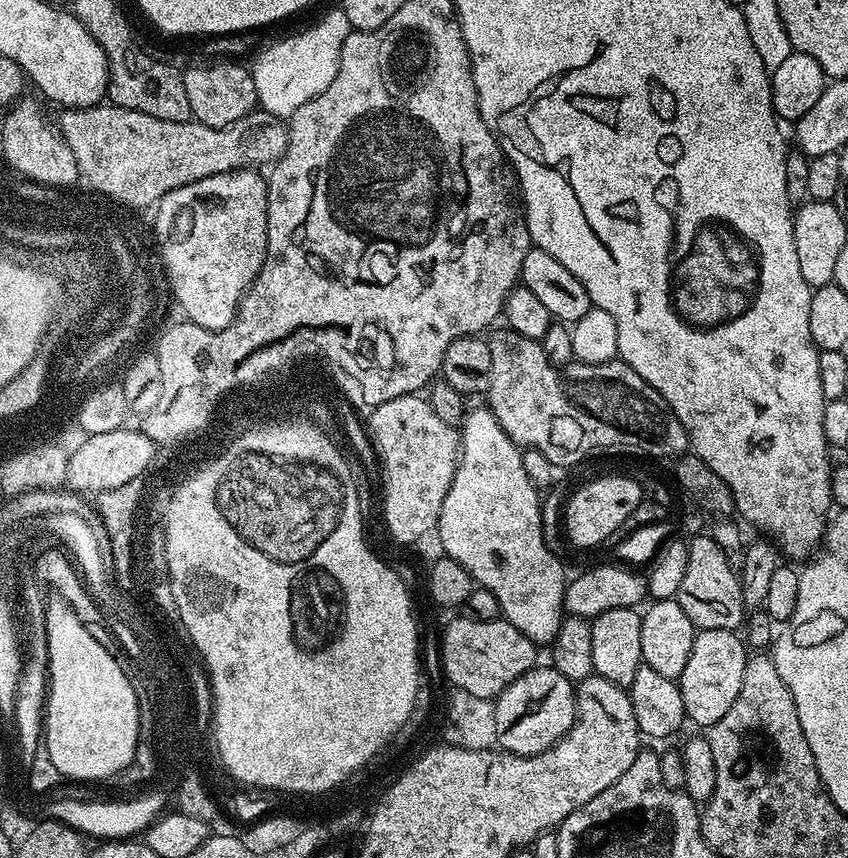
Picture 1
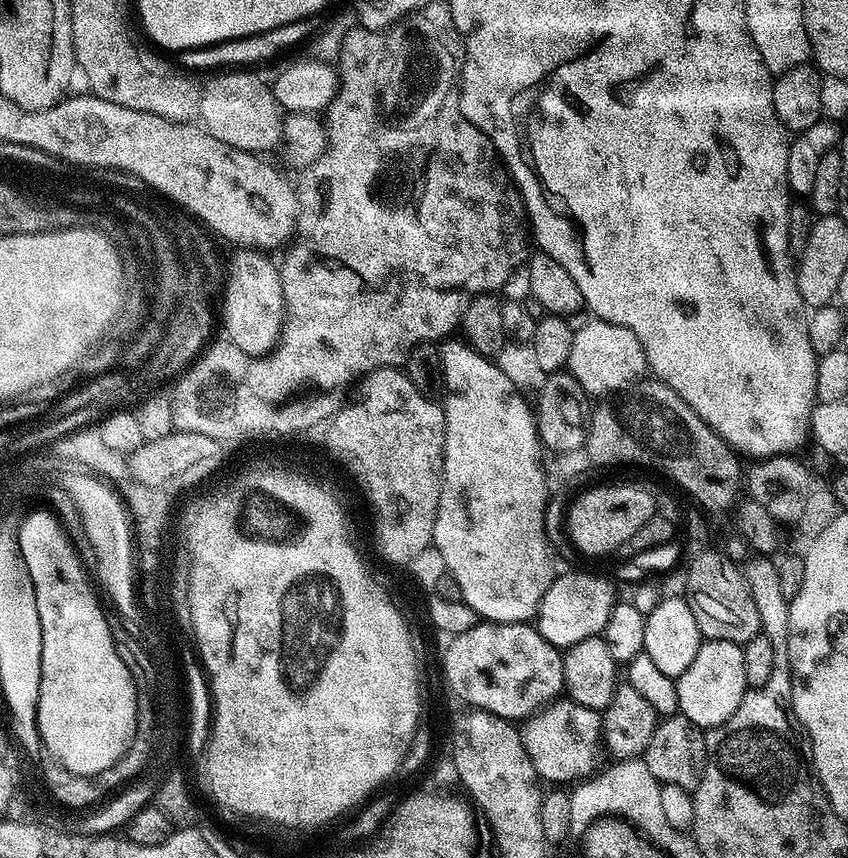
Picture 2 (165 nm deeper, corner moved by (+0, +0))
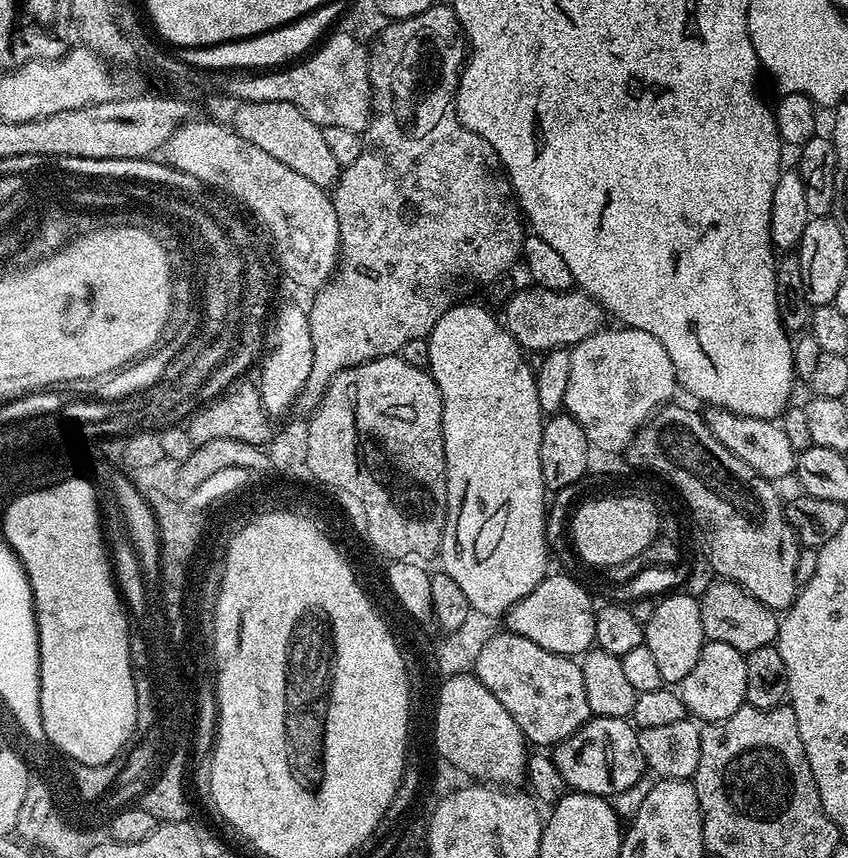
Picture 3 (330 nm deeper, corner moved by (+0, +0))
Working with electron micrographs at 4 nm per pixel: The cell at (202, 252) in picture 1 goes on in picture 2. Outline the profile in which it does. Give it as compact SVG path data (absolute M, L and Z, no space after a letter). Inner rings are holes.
M236 250L232 261L228 264L228 277L224 280L224 328L227 339L238 350L247 356L262 356L272 351L280 337L282 321L286 315L284 311L284 295L280 281L280 269L277 261L271 260L271 255L260 250Z

